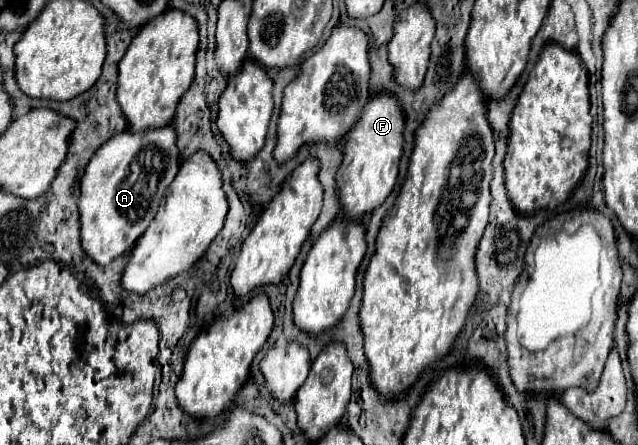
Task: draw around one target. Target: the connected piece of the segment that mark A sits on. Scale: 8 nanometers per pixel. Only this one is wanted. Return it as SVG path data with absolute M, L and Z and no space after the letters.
M171 125L117 133L95 151L79 183L81 245L95 263L107 265L137 243L179 173L179 165L177 133Z

